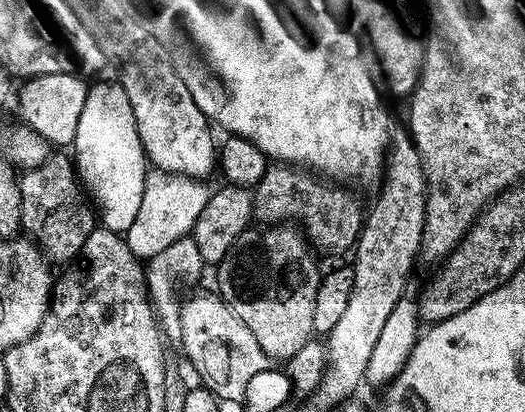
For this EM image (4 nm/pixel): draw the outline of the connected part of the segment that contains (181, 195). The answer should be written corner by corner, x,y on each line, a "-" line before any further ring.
153,169
145,177
142,206
138,208
138,216
134,216
134,224
130,224
126,235
132,253
141,260
147,260
165,251
179,238
191,235
198,216
202,216
202,208
206,208
208,203
208,184
199,178
164,174

